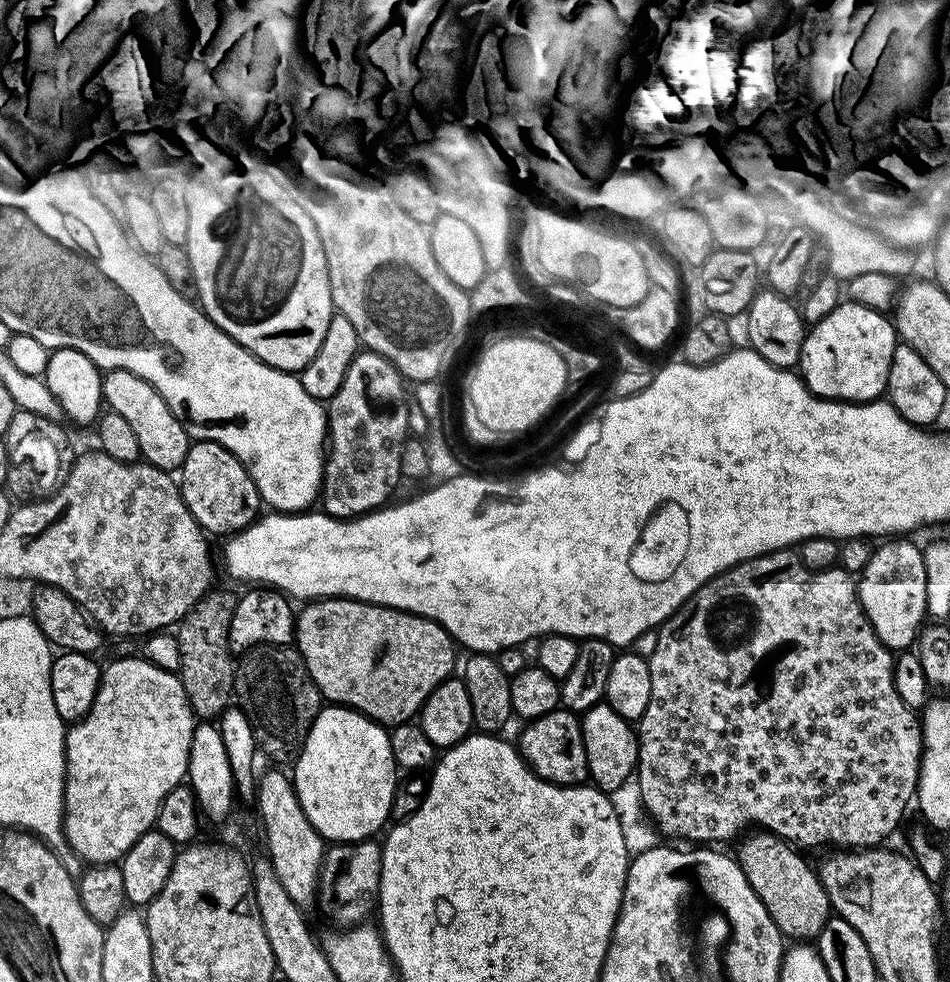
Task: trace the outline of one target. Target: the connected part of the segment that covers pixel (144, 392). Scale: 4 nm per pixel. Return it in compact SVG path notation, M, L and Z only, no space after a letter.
M113 368L103 373L102 400L111 411L122 414L122 418L126 418L126 423L130 425L135 437L138 438L141 457L147 463L165 470L179 469L184 463L190 443L189 434L178 422L170 406L166 406L162 394L158 394L158 390L150 386L150 382L138 378L138 374L130 374L121 368Z

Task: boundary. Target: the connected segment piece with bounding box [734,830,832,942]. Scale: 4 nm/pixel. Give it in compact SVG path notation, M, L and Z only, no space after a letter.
M763 830L748 835L737 843L738 852L734 854L747 882L787 939L794 938L798 942L814 940L832 914L829 897L820 882L819 873L813 866L811 868L793 845L780 836Z

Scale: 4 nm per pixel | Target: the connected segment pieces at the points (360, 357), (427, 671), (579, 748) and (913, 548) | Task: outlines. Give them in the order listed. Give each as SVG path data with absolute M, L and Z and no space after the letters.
M361 350L357 352L354 362L350 362L350 370L346 370L346 378L342 378L342 386L338 386L338 394L334 394L334 398L327 401L324 483L318 500L329 516L350 520L375 512L393 499L392 491L395 490L396 483L401 483L402 480L399 458L403 442L410 436L407 426L410 396L404 387L404 377L389 360L382 358L382 354L377 352Z
M321 598L315 602L305 603L301 608L304 609L299 609L296 617L294 644L295 647L300 649L302 658L306 662L306 670L318 686L321 697L333 705L344 705L346 708L355 709L379 725L395 726L409 723L419 713L421 706L426 702L426 698L430 698L434 689L443 680L449 679L455 673L452 672L455 668L457 671L456 652L458 653L458 645L452 639L452 635L437 620L428 620L424 616L416 616L413 612L400 612L397 608L386 608L383 604L365 604L362 600L351 598Z
M560 706L556 711L540 716L537 720L529 720L523 725L524 733L518 739L518 751L528 767L550 784L580 786L589 779L580 721L581 717L577 713Z
M888 538L881 544L884 545L881 548L879 545L873 551L870 562L866 562L864 571L859 573L860 605L874 634L889 650L908 650L915 645L926 620L926 565L923 562L923 551L921 545L916 545L912 538Z

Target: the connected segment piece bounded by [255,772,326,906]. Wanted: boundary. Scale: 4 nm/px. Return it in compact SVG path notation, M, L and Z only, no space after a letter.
M268 772L259 777L256 789L255 807L264 815L262 820L262 836L268 840L266 855L272 860L278 882L285 887L286 894L299 906L307 906L318 896L318 877L320 861L326 851L326 841L315 830L306 818L302 806L298 802L293 781L280 772Z

